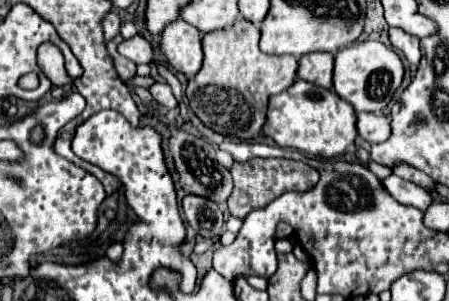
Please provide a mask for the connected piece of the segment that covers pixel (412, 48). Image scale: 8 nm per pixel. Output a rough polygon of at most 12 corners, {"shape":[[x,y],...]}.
{"shape":[[390,29],[390,43],[410,65],[420,63],[418,37]]}

